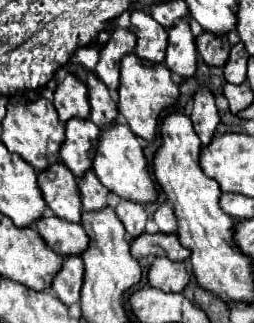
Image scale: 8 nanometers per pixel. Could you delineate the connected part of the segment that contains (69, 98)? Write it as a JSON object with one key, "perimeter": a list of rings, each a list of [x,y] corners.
{"perimeter":[[[68,74],[54,92],[54,106],[62,122],[68,118],[88,118],[88,88],[76,76]]]}

